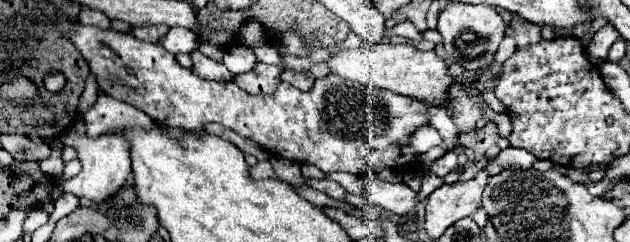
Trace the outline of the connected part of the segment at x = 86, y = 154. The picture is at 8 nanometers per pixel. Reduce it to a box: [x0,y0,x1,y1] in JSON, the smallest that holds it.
[60,127,132,203]

